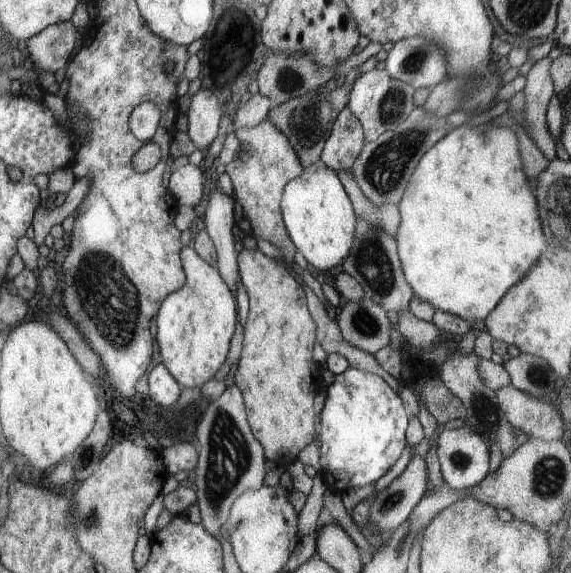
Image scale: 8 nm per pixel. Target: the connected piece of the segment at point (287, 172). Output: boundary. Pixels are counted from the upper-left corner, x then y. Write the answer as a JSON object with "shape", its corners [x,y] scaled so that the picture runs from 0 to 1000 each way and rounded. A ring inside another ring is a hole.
{"shape":[[[468,206],[441,223],[410,229],[419,244],[415,279],[392,288],[405,311],[408,386],[429,410],[466,417],[492,440],[499,459],[511,466],[518,431],[494,387],[490,347],[499,321],[529,300],[529,291],[506,244]]]}

